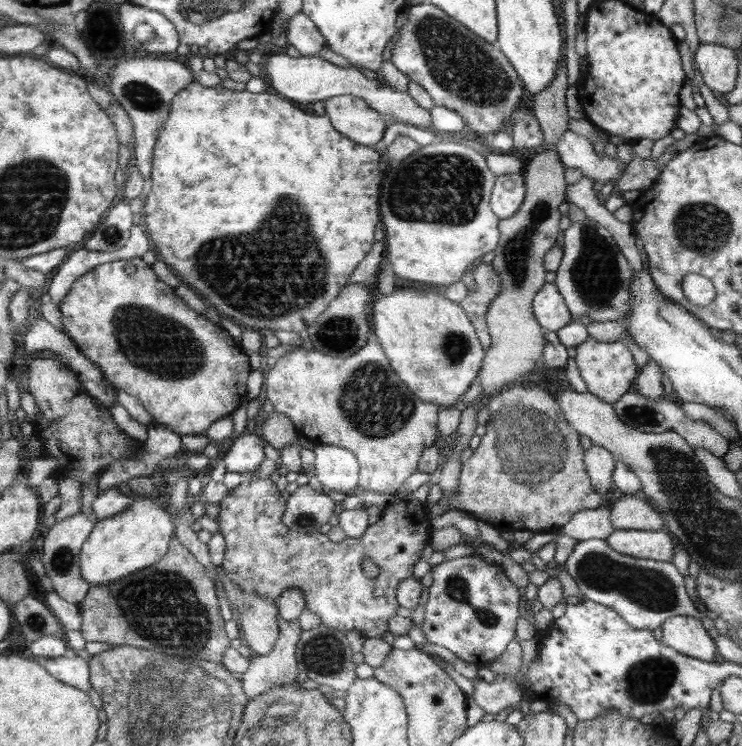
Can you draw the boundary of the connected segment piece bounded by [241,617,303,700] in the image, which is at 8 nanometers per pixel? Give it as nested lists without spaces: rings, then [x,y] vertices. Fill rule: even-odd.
[[[281,617],[277,620],[279,626],[279,637],[270,654],[254,655],[250,658],[249,667],[243,674],[241,684],[249,700],[255,696],[264,695],[270,691],[272,687],[280,687],[290,685],[298,681],[298,661],[297,661],[297,642],[299,641],[301,632],[303,631],[296,621],[284,621]]]

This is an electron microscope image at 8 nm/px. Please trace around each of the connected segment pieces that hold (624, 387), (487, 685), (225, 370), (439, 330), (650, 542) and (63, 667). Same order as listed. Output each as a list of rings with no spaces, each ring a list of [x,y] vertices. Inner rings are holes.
[[[588,336],[582,344],[576,347],[575,361],[584,382],[586,382],[588,392],[606,401],[608,404],[616,402],[630,390],[630,386],[632,386],[632,382],[635,382],[639,371],[624,340],[603,343]]]
[[[479,678],[472,681],[473,698],[488,714],[500,714],[508,706],[518,706],[523,698],[522,689],[514,678],[499,678],[494,682],[484,682]]]
[[[134,257],[128,260],[115,260],[114,262],[99,264],[96,268],[86,272],[86,274],[83,274],[72,284],[68,294],[59,304],[59,309],[63,314],[62,324],[66,334],[74,341],[75,346],[84,354],[84,357],[98,365],[98,368],[100,368],[110,384],[119,386],[124,392],[132,394],[132,396],[137,396],[144,405],[144,408],[150,413],[153,422],[167,426],[172,432],[180,436],[186,434],[203,434],[205,430],[208,430],[212,422],[232,414],[233,410],[236,410],[247,396],[247,380],[252,370],[248,363],[249,356],[245,354],[244,349],[241,348],[240,344],[234,340],[234,337],[230,336],[222,326],[213,323],[203,314],[192,310],[187,304],[184,304],[176,296],[174,288],[160,281],[154,274],[151,264],[146,264],[141,258]],[[127,264],[134,264],[136,271],[127,274],[124,269]]]
[[[396,288],[390,294],[376,293],[371,304],[373,333],[398,378],[425,403],[432,402],[440,407],[459,405],[464,393],[477,379],[485,358],[484,348],[464,309],[458,303],[448,300],[441,292],[434,294],[412,288]]]
[[[666,529],[662,531],[616,530],[608,536],[606,544],[615,552],[662,562],[672,563],[674,545]]]
[[[71,653],[66,657],[35,657],[34,660],[60,682],[86,693],[90,691],[89,664],[82,657]]]

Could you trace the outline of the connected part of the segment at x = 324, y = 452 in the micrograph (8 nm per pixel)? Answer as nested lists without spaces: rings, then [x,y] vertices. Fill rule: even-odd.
[[[330,444],[315,445],[315,476],[324,490],[351,494],[359,484],[356,455],[345,448]]]

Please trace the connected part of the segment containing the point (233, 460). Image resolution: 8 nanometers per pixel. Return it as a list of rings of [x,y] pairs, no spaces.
[[[249,432],[234,437],[231,447],[221,460],[228,472],[247,473],[255,471],[266,458],[264,447],[266,442],[262,436]]]

